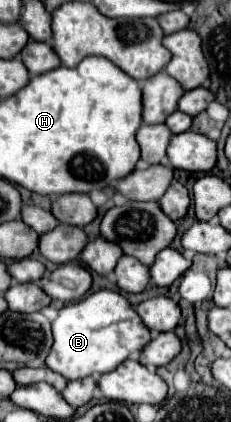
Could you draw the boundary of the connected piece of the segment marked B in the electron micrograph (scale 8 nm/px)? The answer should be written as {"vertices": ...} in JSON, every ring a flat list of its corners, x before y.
{"vertices":[[106,289,96,291,92,295,86,295,80,301,66,303,58,311,58,317,52,321,52,335,54,335,54,343,52,343,52,349,46,357,46,367,64,375,66,379,80,379,80,377,88,377,88,375,98,377,102,373,108,373,108,371,116,369,132,353,140,351,150,341,150,331,140,321,138,313,132,309,132,305,120,293,106,291]]}

